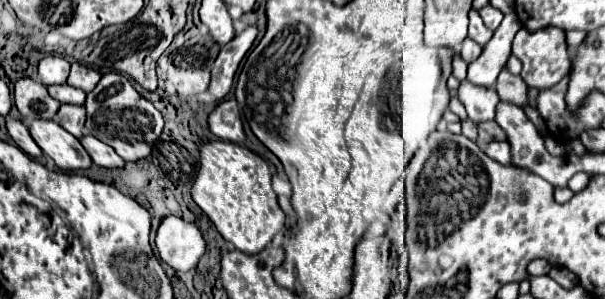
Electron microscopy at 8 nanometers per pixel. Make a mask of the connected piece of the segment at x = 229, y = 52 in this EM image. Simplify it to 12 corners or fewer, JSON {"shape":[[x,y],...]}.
{"shape":[[253,25],[221,49],[209,93],[221,101],[257,37]]}

